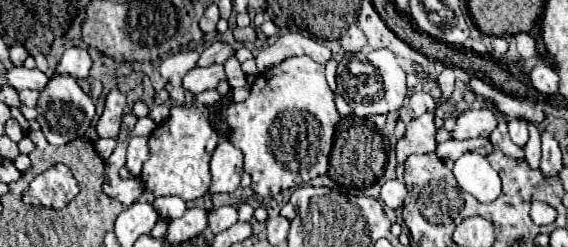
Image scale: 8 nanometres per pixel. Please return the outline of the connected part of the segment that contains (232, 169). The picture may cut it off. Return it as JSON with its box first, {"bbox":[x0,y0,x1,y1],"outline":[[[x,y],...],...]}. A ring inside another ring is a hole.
{"bbox":[210,138,244,194],"outline":[[[222,138],[210,160],[210,174],[212,174],[210,194],[234,192],[240,186],[242,160],[244,154],[238,148],[234,148],[229,140]]]}

